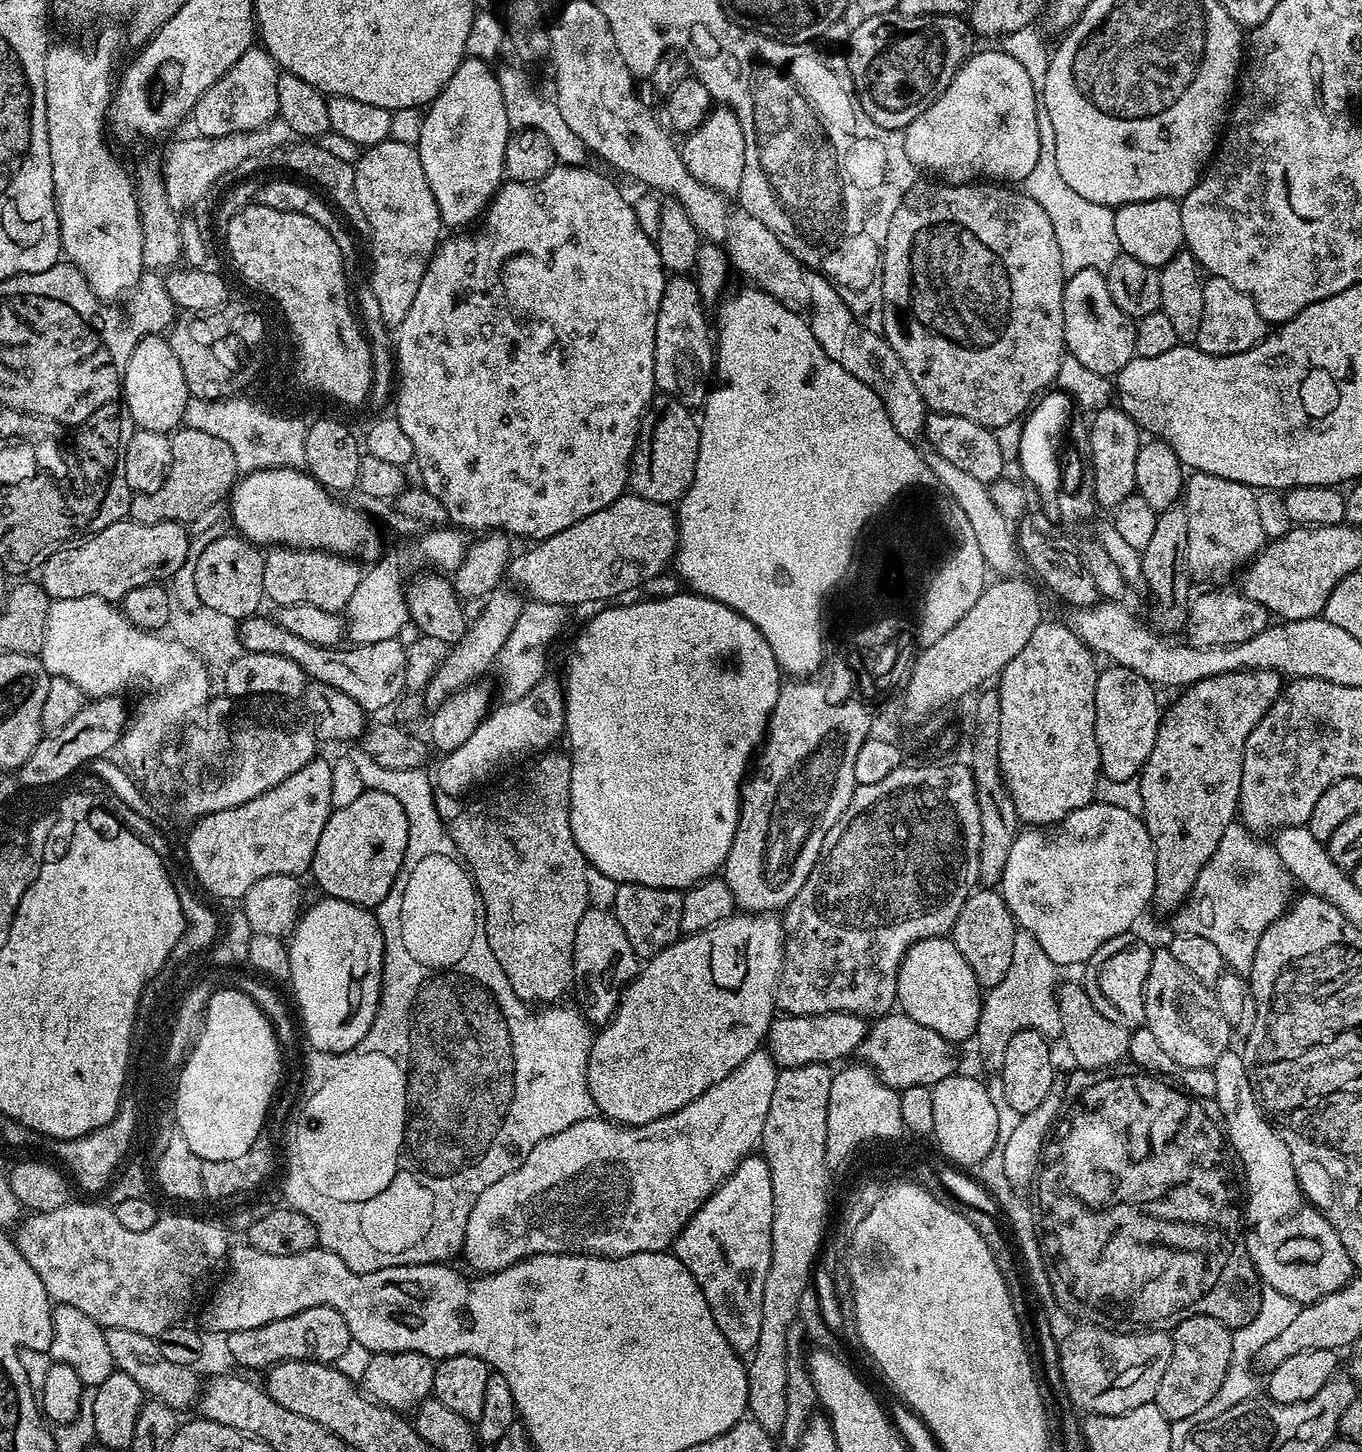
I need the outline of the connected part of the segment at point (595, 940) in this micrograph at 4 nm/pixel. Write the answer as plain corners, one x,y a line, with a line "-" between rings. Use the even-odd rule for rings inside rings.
589,906
582,914
582,922
578,922
578,930
574,930
574,996
576,1004
584,1011
583,1019
592,1026
603,1026
620,1002
628,983
636,977
638,957
626,938
626,930
622,930
622,922
609,909

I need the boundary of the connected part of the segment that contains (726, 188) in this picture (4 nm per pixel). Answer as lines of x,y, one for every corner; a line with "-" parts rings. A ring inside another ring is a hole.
727,106
713,107
712,111
708,113
708,117
702,122
702,126
687,133
685,140
688,141
682,144
684,165
686,170
690,170
690,174
694,174
694,178
698,178
698,182
710,186
710,190
715,192
739,193
742,186
742,170
746,166
746,138
738,118
733,114
731,108

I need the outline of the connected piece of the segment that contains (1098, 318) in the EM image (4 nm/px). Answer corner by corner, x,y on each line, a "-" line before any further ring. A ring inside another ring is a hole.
1099,268
1071,273
1064,282
1062,298
1064,315
1064,347
1067,355
1078,358
1082,366
1094,370
1094,374
1115,377
1136,356
1134,334
1136,325
1131,316
1118,310
1114,298
1110,298
1107,275

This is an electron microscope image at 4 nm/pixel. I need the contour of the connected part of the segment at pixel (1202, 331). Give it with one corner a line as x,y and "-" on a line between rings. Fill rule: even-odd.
1208,276
1204,280
1202,290
1202,326
1198,326
1198,338
1195,347
1206,354
1229,356
1242,354
1259,344
1266,335
1266,322
1262,314
1258,314
1258,306
1254,306
1251,298
1238,286
1230,286
1226,278

